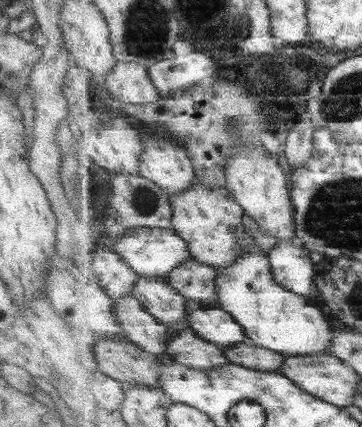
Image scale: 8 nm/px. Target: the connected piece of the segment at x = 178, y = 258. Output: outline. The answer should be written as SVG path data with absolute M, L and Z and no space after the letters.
M138 227L128 231L123 239L117 241L117 244L110 245L114 251L120 253L133 266L137 273L151 279L155 277L169 279L174 271L194 259L190 243L174 228Z

